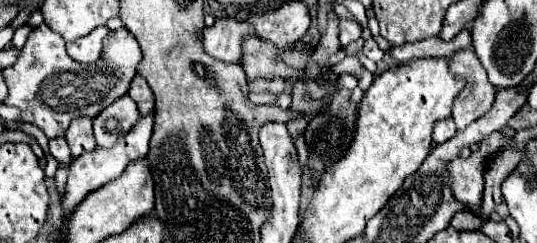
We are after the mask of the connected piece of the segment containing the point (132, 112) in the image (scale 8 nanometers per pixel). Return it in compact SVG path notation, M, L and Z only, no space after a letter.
M129 96L117 98L111 106L107 106L95 120L93 120L93 134L97 140L97 146L109 148L115 144L117 136L129 132L133 124L139 120L137 104Z

